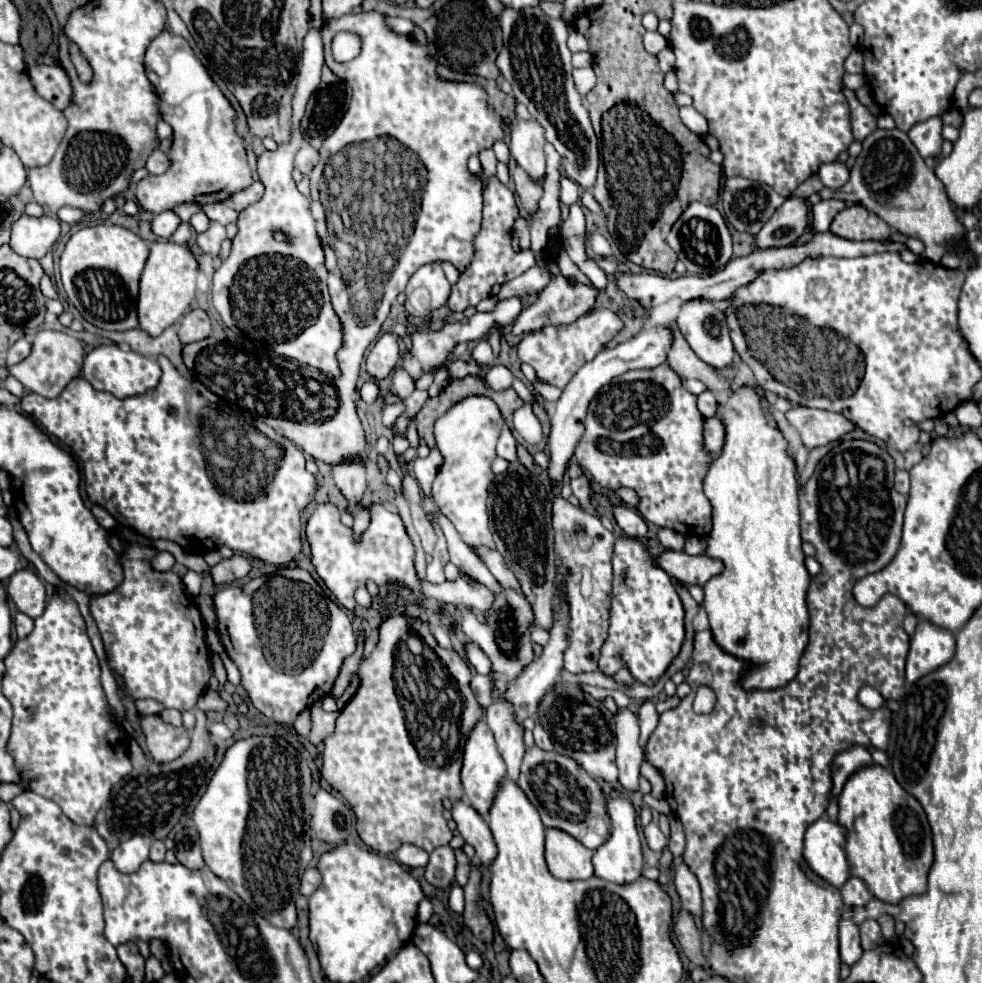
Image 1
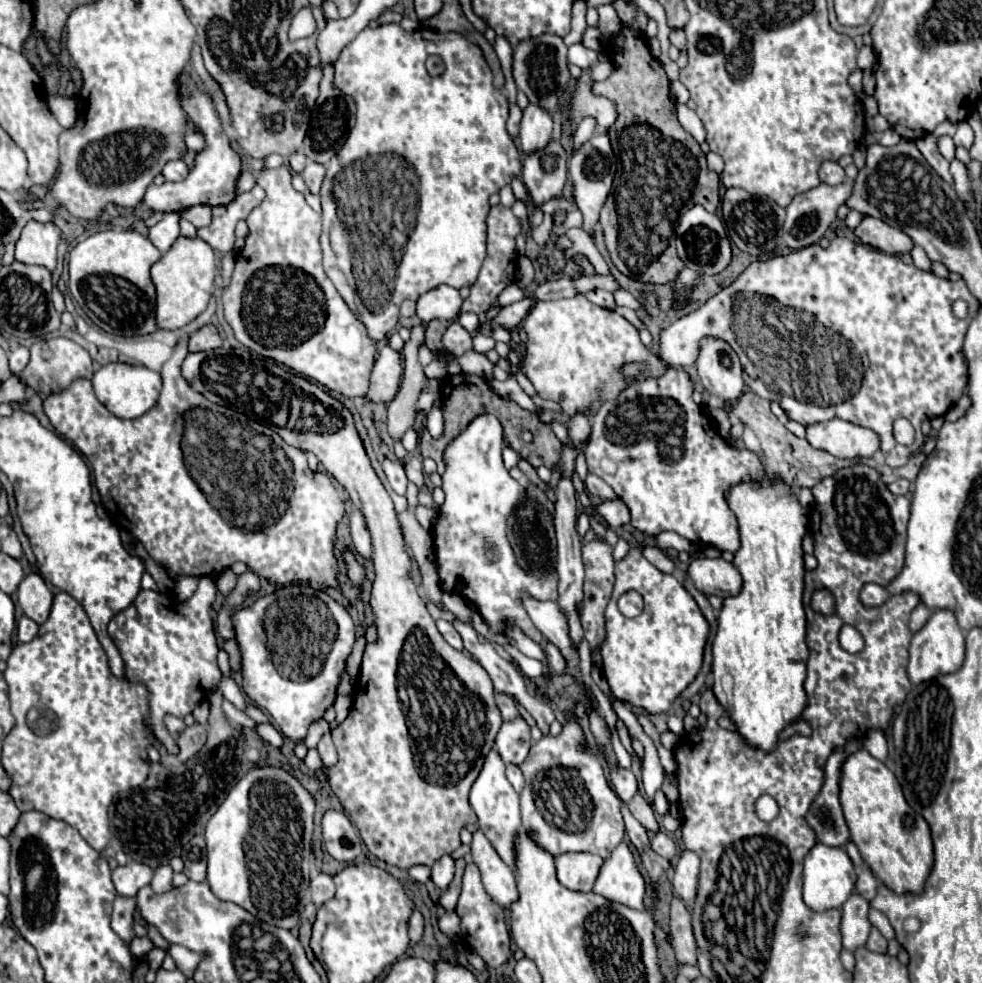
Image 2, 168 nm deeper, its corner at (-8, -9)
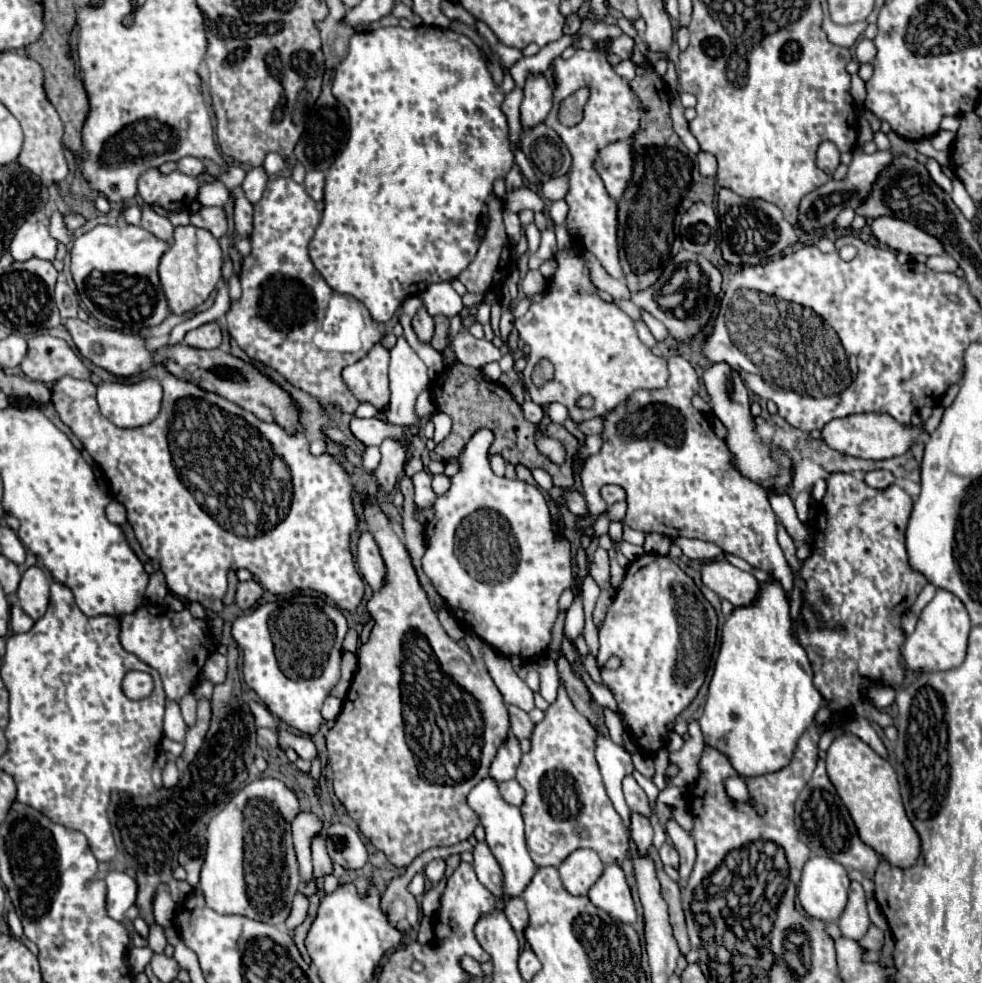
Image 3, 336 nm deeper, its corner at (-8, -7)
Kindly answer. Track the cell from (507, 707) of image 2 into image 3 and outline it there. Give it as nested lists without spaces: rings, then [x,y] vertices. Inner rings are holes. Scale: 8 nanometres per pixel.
[[[507,705],[507,711],[509,711],[509,721],[511,721],[511,733],[519,739],[531,737],[535,725],[531,723],[529,715],[523,709],[515,707],[515,705]]]

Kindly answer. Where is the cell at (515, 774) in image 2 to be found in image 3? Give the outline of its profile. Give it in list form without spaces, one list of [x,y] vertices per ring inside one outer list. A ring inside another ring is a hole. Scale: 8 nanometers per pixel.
[[[509,779],[509,781],[503,781],[499,783],[499,791],[503,795],[503,799],[511,805],[521,805],[523,803],[523,797],[525,797],[525,791],[523,787],[517,783],[517,779]]]

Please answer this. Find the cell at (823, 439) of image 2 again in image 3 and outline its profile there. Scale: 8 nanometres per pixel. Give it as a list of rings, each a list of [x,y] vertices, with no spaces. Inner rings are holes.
[[[863,413],[863,415],[849,415],[843,419],[833,419],[821,429],[821,437],[835,451],[843,451],[845,455],[859,457],[859,459],[879,461],[879,459],[891,459],[891,457],[903,455],[913,445],[913,441],[921,435],[921,431],[923,427],[913,427],[913,425],[903,427],[889,415]]]

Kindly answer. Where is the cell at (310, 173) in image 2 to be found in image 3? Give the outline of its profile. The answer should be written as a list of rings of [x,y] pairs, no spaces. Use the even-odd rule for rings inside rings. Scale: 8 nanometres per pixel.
[[[307,171],[303,187],[315,201],[323,199],[323,185],[325,185],[325,175],[321,171]]]

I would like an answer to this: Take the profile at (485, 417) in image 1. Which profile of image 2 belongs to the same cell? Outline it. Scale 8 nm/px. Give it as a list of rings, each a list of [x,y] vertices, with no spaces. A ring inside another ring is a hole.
[[[479,415],[471,425],[445,449],[445,463],[447,469],[443,473],[443,491],[445,491],[445,503],[439,509],[439,515],[431,527],[433,543],[435,543],[435,565],[437,575],[441,581],[441,587],[449,593],[463,595],[469,605],[483,617],[491,633],[503,633],[509,625],[519,627],[529,639],[535,643],[541,643],[543,635],[535,625],[531,623],[525,607],[523,607],[523,595],[529,595],[537,601],[557,599],[557,571],[549,571],[541,577],[533,577],[525,573],[521,567],[517,567],[517,559],[513,553],[513,547],[507,541],[507,517],[521,507],[521,501],[525,499],[525,489],[509,475],[509,471],[503,467],[501,459],[503,449],[503,427],[495,415]]]

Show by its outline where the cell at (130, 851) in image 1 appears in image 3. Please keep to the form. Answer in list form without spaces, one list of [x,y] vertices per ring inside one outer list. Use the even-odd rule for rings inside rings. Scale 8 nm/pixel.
[[[109,871],[107,883],[107,913],[115,921],[123,921],[125,911],[135,903],[137,881],[125,871]]]

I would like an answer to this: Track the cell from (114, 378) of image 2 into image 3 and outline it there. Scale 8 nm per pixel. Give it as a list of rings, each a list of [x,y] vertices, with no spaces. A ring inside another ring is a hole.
[[[157,379],[137,383],[103,381],[97,385],[101,413],[117,427],[139,427],[151,423],[161,407],[163,389]]]

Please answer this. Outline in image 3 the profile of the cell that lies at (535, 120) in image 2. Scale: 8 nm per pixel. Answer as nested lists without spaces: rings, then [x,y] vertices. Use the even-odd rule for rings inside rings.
[[[531,73],[525,81],[525,99],[521,103],[523,129],[543,123],[553,107],[553,91],[541,73]]]

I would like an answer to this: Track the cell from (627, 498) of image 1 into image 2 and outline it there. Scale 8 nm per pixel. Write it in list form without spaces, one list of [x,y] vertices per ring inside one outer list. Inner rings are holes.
[[[615,499],[615,501],[603,501],[599,505],[593,507],[593,513],[601,517],[601,521],[611,527],[611,529],[617,529],[617,527],[623,527],[629,523],[629,509],[627,505],[623,505],[621,499]]]

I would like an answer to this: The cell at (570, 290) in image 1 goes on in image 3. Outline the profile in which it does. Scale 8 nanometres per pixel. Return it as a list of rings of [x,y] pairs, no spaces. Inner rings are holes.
[[[461,329],[459,335],[453,341],[455,345],[455,353],[457,353],[457,361],[475,369],[483,369],[485,365],[499,361],[503,357],[501,349],[495,347],[491,341],[487,339],[475,339],[469,331]]]

